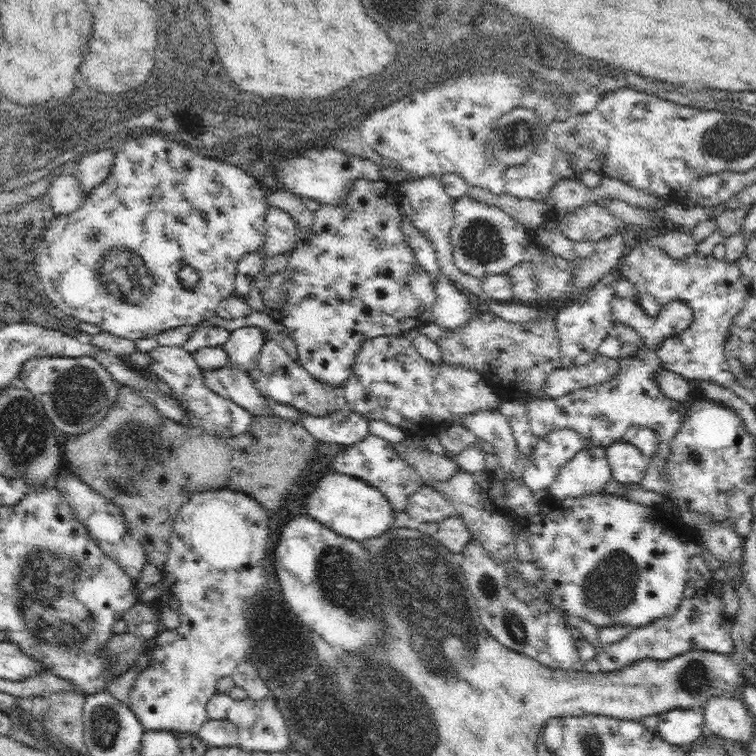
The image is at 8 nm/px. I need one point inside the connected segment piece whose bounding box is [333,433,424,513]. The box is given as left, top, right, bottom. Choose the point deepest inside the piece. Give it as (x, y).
(373, 460)

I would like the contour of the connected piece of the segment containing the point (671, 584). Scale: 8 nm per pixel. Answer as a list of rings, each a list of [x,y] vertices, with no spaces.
[[[590,493],[580,496],[565,496],[564,498],[556,498],[548,494],[540,500],[540,514],[530,516],[528,525],[524,528],[528,541],[532,545],[534,552],[534,563],[542,569],[542,580],[546,582],[548,591],[551,593],[554,605],[562,608],[569,616],[582,618],[592,625],[602,628],[604,626],[625,626],[630,632],[637,631],[640,627],[652,624],[654,620],[668,616],[674,616],[678,605],[684,598],[685,585],[688,582],[690,559],[694,555],[698,555],[699,538],[694,530],[688,530],[682,524],[682,520],[677,515],[670,515],[661,511],[657,514],[651,511],[650,506],[643,505],[639,502],[632,502],[624,497],[600,493]]]

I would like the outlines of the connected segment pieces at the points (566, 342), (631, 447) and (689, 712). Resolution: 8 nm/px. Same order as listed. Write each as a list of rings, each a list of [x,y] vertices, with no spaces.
[[[598,281],[595,285],[573,297],[572,304],[560,309],[555,316],[555,328],[558,329],[561,366],[574,368],[586,364],[599,354],[599,346],[608,336],[608,327],[613,325],[611,300],[614,288]]]
[[[616,440],[605,449],[611,475],[618,482],[636,484],[644,478],[648,458],[636,445]]]
[[[678,708],[662,713],[658,721],[656,731],[660,738],[672,745],[692,745],[707,733],[703,715],[692,708]]]

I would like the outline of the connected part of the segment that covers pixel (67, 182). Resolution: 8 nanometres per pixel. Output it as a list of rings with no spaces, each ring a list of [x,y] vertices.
[[[72,172],[54,178],[54,186],[50,186],[50,205],[54,216],[67,215],[78,210],[86,197],[84,192],[77,176]]]

